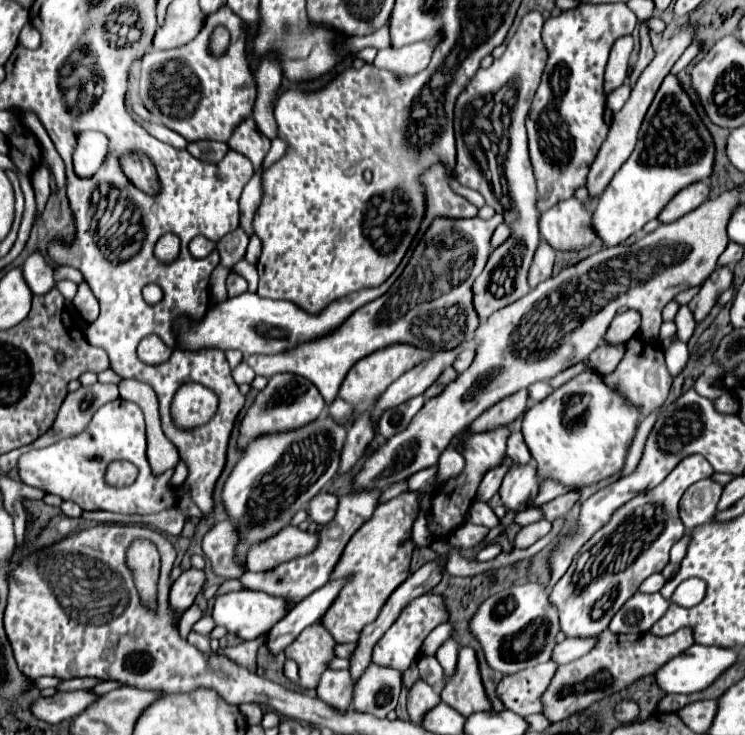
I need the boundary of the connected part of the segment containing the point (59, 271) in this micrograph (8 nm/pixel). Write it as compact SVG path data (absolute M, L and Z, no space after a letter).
M54 266L54 280L72 280L76 284L80 284L84 278L82 274L76 270L76 268L70 268L70 266Z

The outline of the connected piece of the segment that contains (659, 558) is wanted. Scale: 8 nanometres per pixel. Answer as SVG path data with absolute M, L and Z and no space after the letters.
M704 456L684 458L670 476L666 476L656 488L638 494L624 506L620 506L610 522L602 526L574 556L570 568L552 588L550 602L558 606L560 628L570 636L590 638L608 628L614 614L630 600L642 580L654 572L662 572L668 564L670 548L684 536L684 524L678 514L678 502L682 494L694 482L710 478L714 474L710 462Z

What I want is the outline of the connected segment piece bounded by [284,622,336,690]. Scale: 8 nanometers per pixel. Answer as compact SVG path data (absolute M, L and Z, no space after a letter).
M316 622L302 630L302 634L284 650L286 658L298 664L300 670L298 684L304 690L316 688L322 672L328 670L328 664L336 658L334 648L336 648L334 638L328 634L322 622Z

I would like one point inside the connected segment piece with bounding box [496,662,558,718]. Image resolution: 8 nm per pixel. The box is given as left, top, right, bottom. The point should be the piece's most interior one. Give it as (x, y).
(522, 692)

